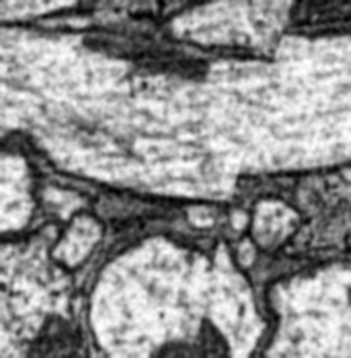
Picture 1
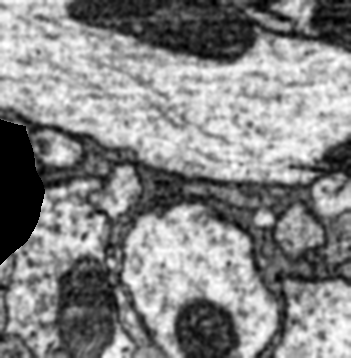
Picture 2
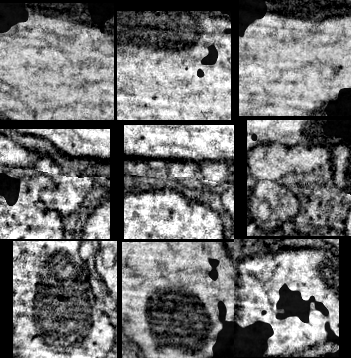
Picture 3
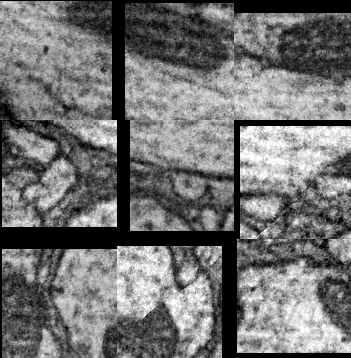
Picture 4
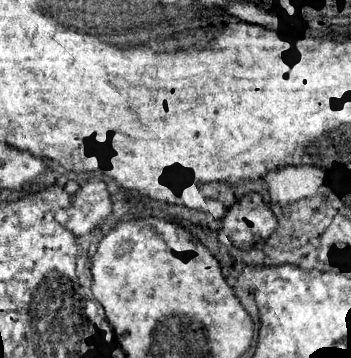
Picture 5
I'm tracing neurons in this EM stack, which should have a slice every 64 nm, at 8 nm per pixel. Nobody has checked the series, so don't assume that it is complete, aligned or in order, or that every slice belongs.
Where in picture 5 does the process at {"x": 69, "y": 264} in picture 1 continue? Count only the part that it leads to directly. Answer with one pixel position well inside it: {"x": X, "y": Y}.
{"x": 91, "y": 205}

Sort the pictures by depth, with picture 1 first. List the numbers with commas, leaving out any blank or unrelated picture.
1, 4, 3, 2, 5

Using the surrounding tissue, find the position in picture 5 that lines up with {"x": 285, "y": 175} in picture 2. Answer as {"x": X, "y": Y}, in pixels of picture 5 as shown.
{"x": 235, "y": 166}

